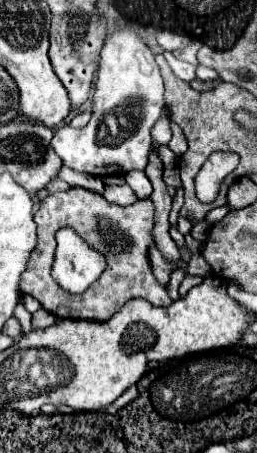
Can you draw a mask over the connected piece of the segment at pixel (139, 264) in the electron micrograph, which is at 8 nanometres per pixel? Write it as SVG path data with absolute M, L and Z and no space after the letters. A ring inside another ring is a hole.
M69 188L65 192L49 194L45 200L41 200L35 212L39 242L27 262L25 272L21 274L21 292L39 300L39 304L55 316L93 322L107 322L125 302L135 298L143 298L153 306L167 308L171 304L171 298L167 296L165 286L161 286L153 278L147 260L147 248L153 244L153 210L155 206L151 198L143 198L131 206L117 206L107 202L101 194L85 188ZM63 226L71 226L73 230L77 230L81 238L91 242L91 246L95 246L95 250L99 250L107 258L107 270L101 274L101 280L93 282L81 296L65 292L63 298L63 290L59 290L49 274L55 250L55 232Z

